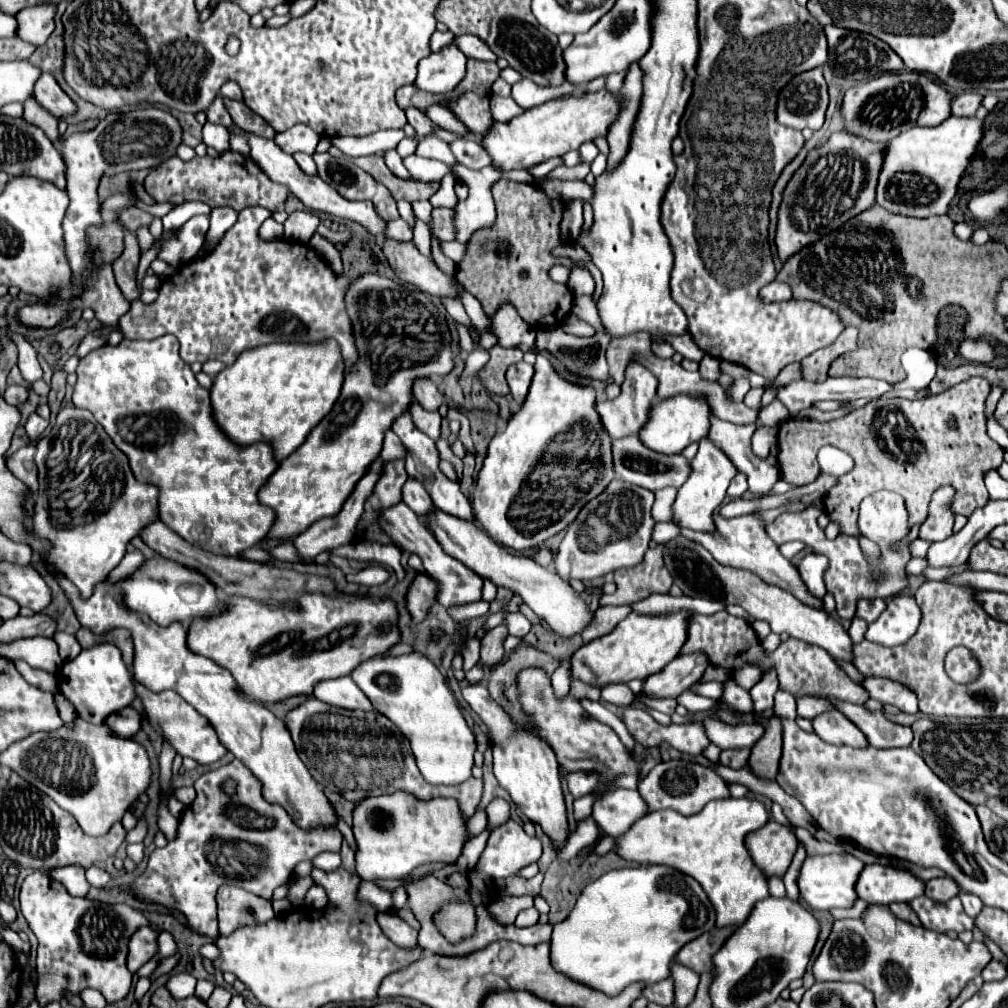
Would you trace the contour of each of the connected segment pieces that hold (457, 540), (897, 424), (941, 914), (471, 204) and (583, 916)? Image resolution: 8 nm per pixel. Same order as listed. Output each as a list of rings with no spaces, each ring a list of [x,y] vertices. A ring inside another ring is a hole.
[[[437,511],[437,515],[433,515],[431,527],[433,527],[435,537],[437,537],[437,541],[441,543],[443,551],[447,555],[461,561],[469,569],[477,571],[477,575],[481,575],[483,579],[489,579],[495,585],[507,587],[513,593],[519,593],[523,597],[523,601],[543,621],[547,621],[551,625],[551,629],[557,633],[557,637],[567,639],[567,637],[573,637],[577,633],[583,633],[583,629],[593,621],[593,611],[589,609],[587,601],[583,601],[571,589],[571,585],[567,581],[559,579],[549,567],[545,569],[545,567],[539,567],[537,563],[533,563],[527,557],[511,555],[509,551],[505,551],[505,547],[497,545],[485,531],[481,531],[473,523],[445,515],[443,511]]]
[[[973,377],[939,395],[929,395],[923,401],[879,399],[845,417],[825,423],[787,419],[779,425],[777,435],[779,479],[795,487],[813,483],[821,473],[817,451],[824,445],[833,445],[847,451],[855,461],[855,469],[825,495],[827,515],[831,521],[841,525],[841,533],[857,535],[859,503],[879,489],[899,493],[905,499],[909,523],[917,525],[927,517],[933,491],[949,483],[957,489],[951,509],[969,517],[977,507],[983,507],[989,501],[989,493],[983,483],[985,471],[997,469],[1003,463],[1003,449],[987,435],[985,429],[983,403],[989,391],[991,385],[985,379]],[[949,417],[957,419],[957,429],[947,429]]]
[[[922,895],[912,900],[909,905],[925,929],[933,929],[937,933],[947,933],[947,931],[963,933],[975,927],[973,919],[965,915],[959,897],[953,897],[945,903],[937,903]]]
[[[455,165],[451,167],[453,175],[457,175],[459,179],[463,179],[469,185],[469,197],[465,201],[461,201],[455,209],[457,209],[457,217],[455,217],[455,231],[457,231],[457,241],[465,243],[469,241],[469,237],[485,227],[491,227],[495,223],[495,203],[493,203],[493,195],[491,195],[491,187],[499,181],[499,179],[507,179],[507,181],[517,181],[517,183],[533,183],[533,177],[529,175],[529,171],[501,171],[497,167],[485,167],[485,169],[467,169],[463,165]]]
[[[641,865],[641,867],[625,867],[625,869],[617,869],[617,871],[609,871],[605,873],[603,877],[599,877],[597,881],[593,881],[591,885],[587,885],[581,893],[581,897],[577,899],[577,905],[573,907],[571,915],[563,921],[563,923],[557,923],[553,925],[553,931],[551,935],[551,959],[553,959],[553,967],[565,975],[569,975],[571,979],[579,981],[579,983],[585,983],[597,991],[603,991],[607,995],[619,995],[627,985],[635,983],[635,981],[645,981],[645,983],[657,983],[661,979],[669,979],[671,977],[671,965],[675,961],[675,955],[677,951],[697,939],[699,935],[711,931],[715,927],[715,909],[709,901],[709,897],[705,895],[703,887],[689,875],[673,869],[673,867],[665,867],[665,865]]]

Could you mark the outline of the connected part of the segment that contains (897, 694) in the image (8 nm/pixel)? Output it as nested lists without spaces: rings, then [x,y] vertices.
[[[865,677],[859,685],[865,687],[865,691],[869,691],[869,695],[873,699],[879,699],[883,703],[895,705],[905,713],[919,713],[917,707],[917,697],[913,691],[909,691],[905,685],[897,683],[897,681],[889,681],[889,679],[875,679],[875,677]]]

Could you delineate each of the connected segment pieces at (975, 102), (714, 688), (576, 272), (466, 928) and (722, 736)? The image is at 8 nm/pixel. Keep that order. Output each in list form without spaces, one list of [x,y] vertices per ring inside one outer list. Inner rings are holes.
[[[977,91],[959,93],[959,95],[953,99],[953,115],[971,117],[971,115],[975,115],[977,109],[981,107],[981,101],[983,101],[983,95],[977,93]]]
[[[711,681],[711,683],[701,683],[701,685],[693,685],[691,689],[699,695],[705,695],[705,697],[711,697],[711,699],[719,699],[723,695],[723,683],[717,683],[717,681]]]
[[[575,267],[571,271],[571,279],[569,279],[567,287],[573,295],[591,295],[595,291],[595,281],[593,281],[589,271]]]
[[[449,903],[445,909],[435,917],[437,927],[441,933],[451,941],[461,941],[475,931],[475,909],[471,903]]]
[[[715,719],[703,721],[707,739],[717,745],[719,749],[739,749],[739,747],[753,747],[757,739],[763,735],[765,727],[759,725],[743,725],[743,727],[729,727]]]

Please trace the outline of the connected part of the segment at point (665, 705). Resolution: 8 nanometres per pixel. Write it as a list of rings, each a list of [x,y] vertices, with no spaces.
[[[637,693],[635,699],[639,703],[643,703],[645,707],[657,709],[657,711],[661,711],[665,715],[673,715],[675,713],[675,707],[677,707],[677,701],[675,699],[645,699],[645,697],[641,697],[641,693]]]

